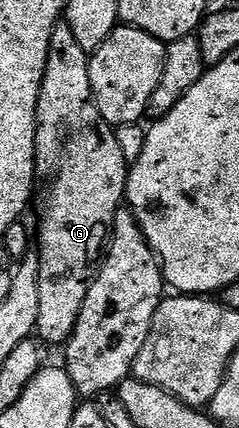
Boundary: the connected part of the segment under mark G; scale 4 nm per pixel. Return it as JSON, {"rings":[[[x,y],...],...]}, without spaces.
{"rings":[[[61,20],[50,36],[50,52],[46,56],[46,72],[42,76],[36,113],[36,169],[41,179],[49,178],[48,187],[44,190],[44,211],[40,214],[40,235],[34,238],[35,245],[36,242],[40,245],[40,303],[35,333],[41,343],[49,342],[59,347],[67,343],[68,337],[76,330],[86,292],[90,292],[102,265],[102,255],[110,241],[114,216],[125,205],[130,158],[124,155],[116,134],[113,127],[102,121],[92,101],[89,51],[78,44],[68,21]]]}

